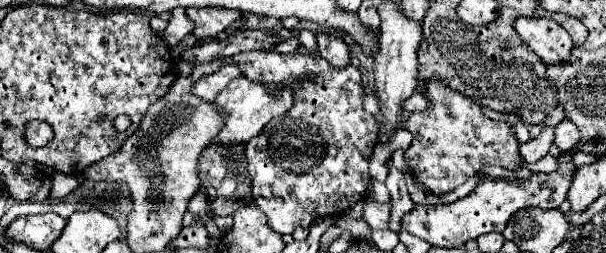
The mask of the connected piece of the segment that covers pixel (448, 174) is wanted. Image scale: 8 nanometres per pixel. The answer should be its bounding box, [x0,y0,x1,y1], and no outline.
[405,79,523,195]

